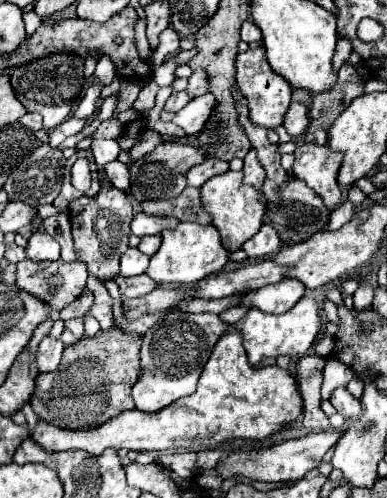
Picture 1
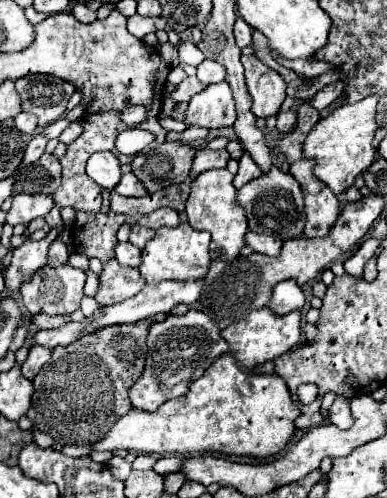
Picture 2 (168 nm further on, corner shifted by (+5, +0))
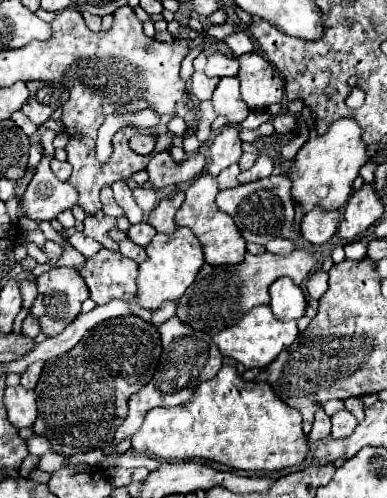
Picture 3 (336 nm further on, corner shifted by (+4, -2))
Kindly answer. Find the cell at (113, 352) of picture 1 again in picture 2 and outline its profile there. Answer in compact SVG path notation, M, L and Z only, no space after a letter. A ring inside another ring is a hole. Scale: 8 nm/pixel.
M146 321L108 325L90 335L80 337L76 343L70 343L66 347L56 347L52 351L52 359L40 369L40 373L32 381L34 383L32 407L26 413L32 425L58 439L62 445L66 443L92 445L100 441L106 435L106 431L116 423L116 419L120 419L126 411L132 409L128 399L128 389L144 369L144 355L146 355L144 339L148 335L148 327L150 323Z

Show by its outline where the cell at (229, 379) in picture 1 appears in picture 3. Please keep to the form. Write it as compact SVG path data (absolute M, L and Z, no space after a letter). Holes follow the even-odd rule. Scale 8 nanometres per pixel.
M233 365L221 367L221 371L213 379L201 383L189 403L179 407L157 407L155 411L149 411L141 429L131 437L131 443L135 451L151 453L151 457L157 457L157 459L165 459L165 461L207 459L207 461L223 463L231 469L243 469L243 471L287 469L287 467L299 465L309 451L307 437L303 435L303 429L301 429L299 411L275 399L275 393L269 383L241 379L241 375L237 373Z

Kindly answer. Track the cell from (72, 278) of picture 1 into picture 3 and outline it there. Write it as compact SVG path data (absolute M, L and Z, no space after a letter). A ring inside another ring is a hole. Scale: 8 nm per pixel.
M57 267L57 269L51 269L43 275L39 275L37 277L37 291L39 291L39 299L33 301L31 315L39 321L41 333L47 337L59 335L67 327L67 323L75 321L75 317L81 313L83 301L89 297L83 277L77 275L75 269L63 269L63 267Z

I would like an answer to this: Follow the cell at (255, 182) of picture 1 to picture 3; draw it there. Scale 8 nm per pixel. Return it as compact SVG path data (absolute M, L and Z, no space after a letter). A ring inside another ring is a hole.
M263 153L263 155L259 157L259 161L257 161L249 171L243 171L243 173L239 175L239 183L251 183L251 181L257 181L257 179L263 179L263 177L271 175L273 169L275 169L273 159Z

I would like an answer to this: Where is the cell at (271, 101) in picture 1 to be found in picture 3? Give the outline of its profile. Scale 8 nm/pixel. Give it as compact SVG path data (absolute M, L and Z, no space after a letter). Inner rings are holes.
M245 53L239 57L241 97L253 109L263 109L283 99L283 79L275 67L259 53Z

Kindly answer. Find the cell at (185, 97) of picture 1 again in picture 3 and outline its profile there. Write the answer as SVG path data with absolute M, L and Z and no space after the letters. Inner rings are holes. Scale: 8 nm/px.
M195 71L193 77L191 77L191 93L193 93L195 99L199 99L199 101L211 99L217 83L219 83L219 79L213 79L213 77L207 77L205 73Z

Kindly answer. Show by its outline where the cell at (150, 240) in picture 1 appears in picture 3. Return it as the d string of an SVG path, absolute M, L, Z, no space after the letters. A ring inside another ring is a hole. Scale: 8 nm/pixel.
M141 221L129 229L129 239L141 247L147 247L147 243L155 237L155 233L157 233L155 227L151 227L147 221Z

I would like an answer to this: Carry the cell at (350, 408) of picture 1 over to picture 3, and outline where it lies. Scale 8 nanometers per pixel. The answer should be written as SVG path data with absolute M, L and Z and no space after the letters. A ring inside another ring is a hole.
M347 409L335 413L335 415L331 417L331 423L333 423L333 427L331 427L331 437L333 437L333 439L345 439L345 437L351 435L353 429L357 427L355 417L353 417Z

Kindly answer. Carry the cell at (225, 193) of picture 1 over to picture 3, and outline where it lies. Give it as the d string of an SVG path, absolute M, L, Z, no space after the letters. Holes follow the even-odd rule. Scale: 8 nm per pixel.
M203 173L193 181L193 185L187 189L187 199L181 205L181 209L175 215L177 227L189 227L197 239L201 239L203 251L205 251L205 263L209 265L235 265L241 263L245 257L245 239L237 231L233 219L225 213L221 213L215 205L217 195L217 179L209 173Z

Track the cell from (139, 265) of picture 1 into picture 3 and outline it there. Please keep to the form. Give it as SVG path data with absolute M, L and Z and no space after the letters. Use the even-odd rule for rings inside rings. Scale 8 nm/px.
M125 239L125 241L119 243L119 251L121 251L121 255L125 255L125 257L137 261L137 263L143 263L147 259L145 249L139 247L139 245L135 245L135 243L131 243L129 239Z

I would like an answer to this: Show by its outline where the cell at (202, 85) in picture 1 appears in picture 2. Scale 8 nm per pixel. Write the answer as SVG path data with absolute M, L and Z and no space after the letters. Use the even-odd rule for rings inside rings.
M204 59L198 67L196 67L196 77L204 83L204 85L214 85L214 83L220 83L224 81L224 67L216 61L210 61L210 59Z

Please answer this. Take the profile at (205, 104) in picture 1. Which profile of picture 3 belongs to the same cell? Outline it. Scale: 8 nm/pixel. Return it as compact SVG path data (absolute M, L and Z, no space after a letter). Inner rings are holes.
M223 77L213 93L213 107L217 113L225 115L231 125L241 123L249 115L247 103L243 103L239 95L239 79L237 77Z

